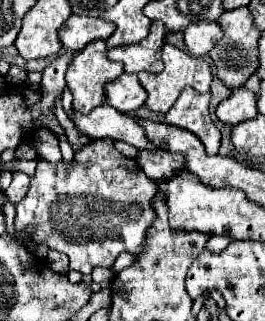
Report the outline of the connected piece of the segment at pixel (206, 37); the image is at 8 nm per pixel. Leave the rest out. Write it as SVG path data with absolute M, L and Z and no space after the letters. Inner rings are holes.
M198 21L194 25L188 25L184 31L184 43L190 55L202 57L210 53L210 49L222 39L222 29L218 23L208 23L208 21Z

